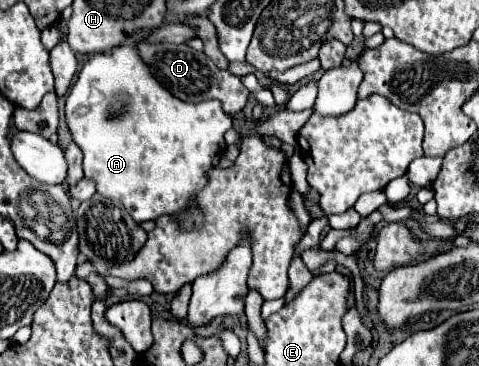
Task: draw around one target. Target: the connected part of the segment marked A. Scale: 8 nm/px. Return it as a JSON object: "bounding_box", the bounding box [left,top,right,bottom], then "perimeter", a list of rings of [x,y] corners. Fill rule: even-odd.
{"bounding_box":[65,44,233,224],"perimeter":[[[121,44],[111,54],[95,54],[89,58],[69,90],[65,118],[73,142],[83,152],[83,172],[95,182],[97,194],[121,202],[139,224],[183,210],[185,204],[203,190],[209,180],[207,172],[213,168],[213,158],[221,156],[227,148],[223,136],[233,126],[233,118],[223,112],[221,102],[207,100],[189,104],[169,94],[149,74],[133,44]],[[117,98],[127,100],[127,110],[111,118],[111,104]]]}

